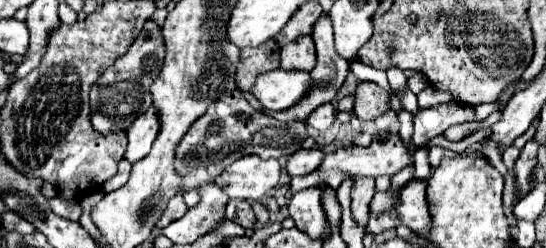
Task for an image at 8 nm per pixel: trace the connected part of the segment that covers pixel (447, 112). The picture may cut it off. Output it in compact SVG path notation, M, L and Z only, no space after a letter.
M447 102L447 104L419 110L415 114L415 132L411 136L411 144L421 148L429 144L435 136L443 134L449 126L467 122L471 118L473 118L473 108L461 106L457 102Z

